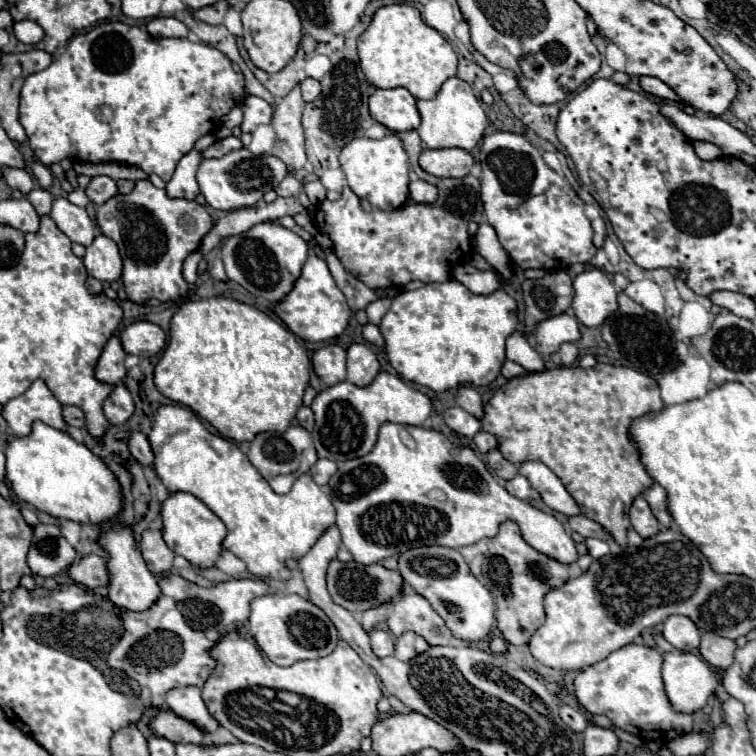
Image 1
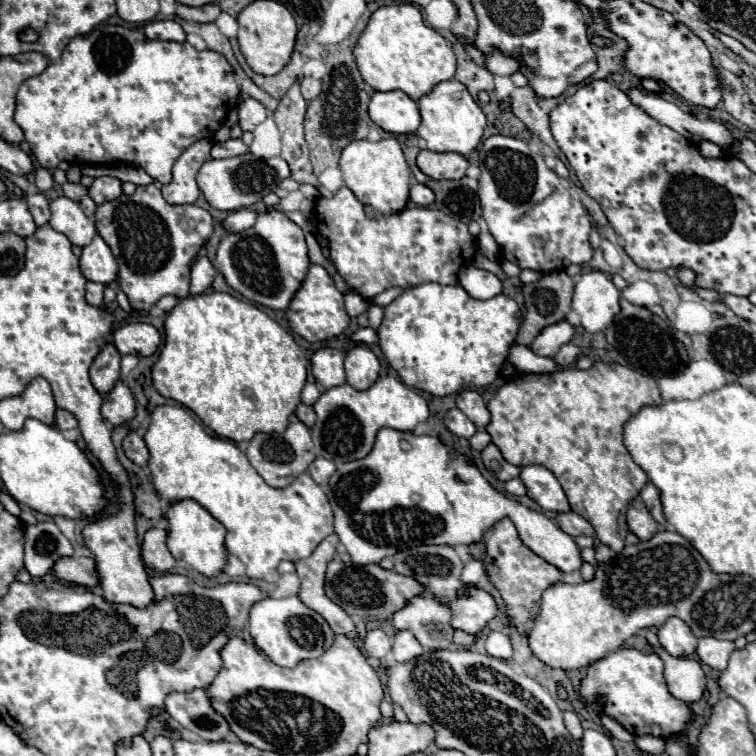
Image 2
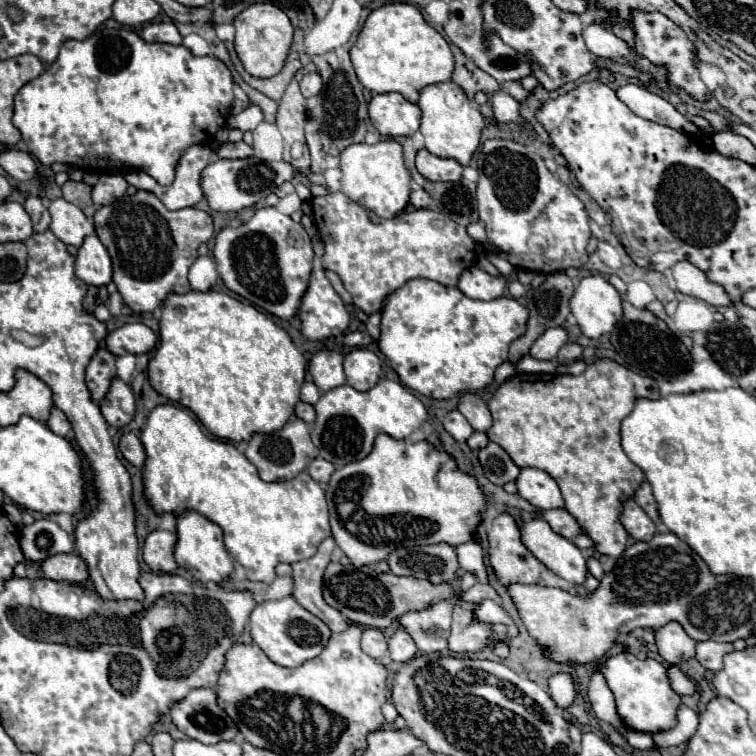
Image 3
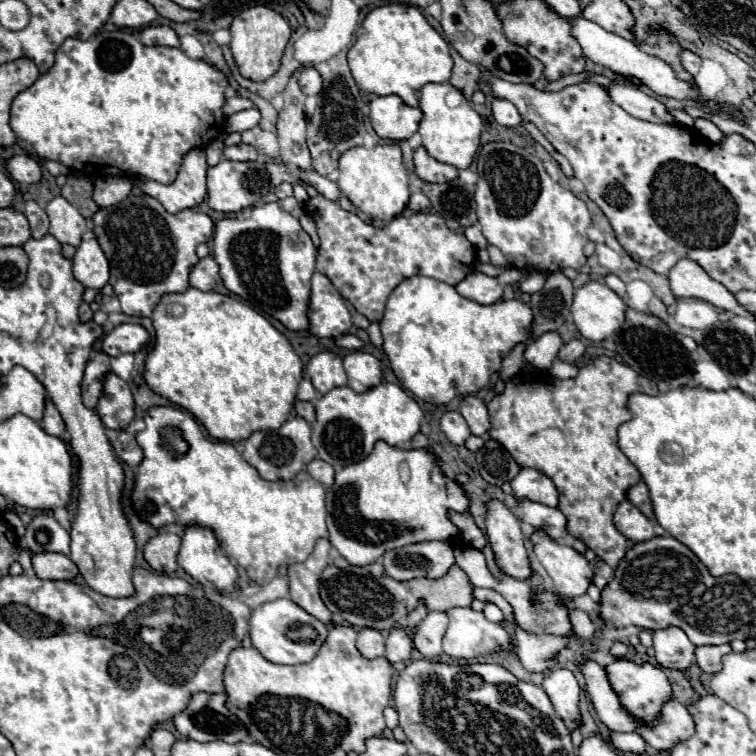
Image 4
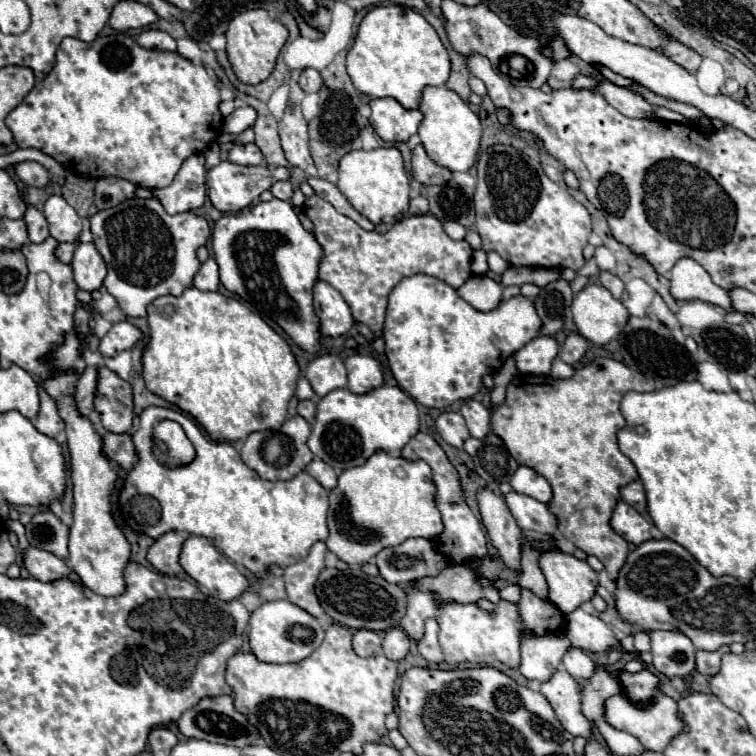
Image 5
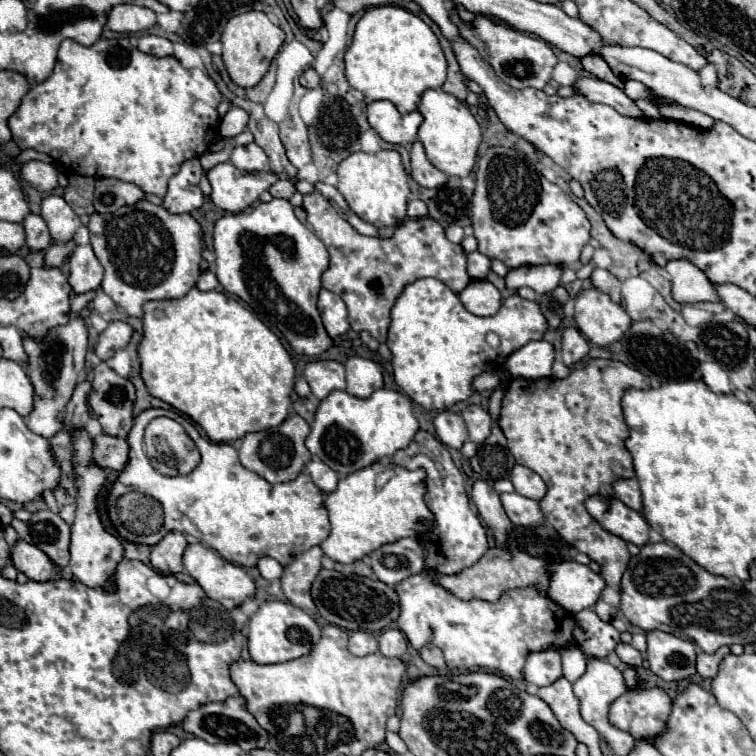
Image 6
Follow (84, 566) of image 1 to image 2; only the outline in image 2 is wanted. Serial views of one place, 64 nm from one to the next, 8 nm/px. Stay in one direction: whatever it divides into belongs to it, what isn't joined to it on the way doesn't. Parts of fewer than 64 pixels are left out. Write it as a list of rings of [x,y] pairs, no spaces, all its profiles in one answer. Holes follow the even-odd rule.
[[[90,556],[62,558],[56,562],[52,572],[66,582],[80,584],[86,588],[94,588],[100,584],[100,574],[96,572],[96,560],[92,560]]]

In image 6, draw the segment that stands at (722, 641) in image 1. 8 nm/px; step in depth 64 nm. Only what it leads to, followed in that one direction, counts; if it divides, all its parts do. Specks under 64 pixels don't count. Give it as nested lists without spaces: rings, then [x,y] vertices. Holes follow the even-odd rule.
[[[722,646],[720,650],[716,650],[714,654],[706,654],[706,652],[698,652],[698,674],[702,678],[714,678],[718,674],[718,666],[722,662],[722,658],[730,652],[728,646]]]

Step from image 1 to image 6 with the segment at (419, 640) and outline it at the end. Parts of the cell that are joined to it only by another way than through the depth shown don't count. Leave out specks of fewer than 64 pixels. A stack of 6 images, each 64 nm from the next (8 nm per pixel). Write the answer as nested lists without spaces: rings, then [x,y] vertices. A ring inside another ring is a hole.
[[[398,628],[384,630],[378,642],[380,642],[380,652],[388,658],[402,658],[408,650],[408,638]]]

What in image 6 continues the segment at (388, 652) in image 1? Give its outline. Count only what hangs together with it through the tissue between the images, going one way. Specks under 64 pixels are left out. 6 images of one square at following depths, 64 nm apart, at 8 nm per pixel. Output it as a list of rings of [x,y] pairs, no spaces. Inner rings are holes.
[[[356,630],[350,632],[350,642],[348,648],[354,656],[368,656],[368,654],[376,654],[378,652],[378,638],[372,632],[364,632],[364,630]]]

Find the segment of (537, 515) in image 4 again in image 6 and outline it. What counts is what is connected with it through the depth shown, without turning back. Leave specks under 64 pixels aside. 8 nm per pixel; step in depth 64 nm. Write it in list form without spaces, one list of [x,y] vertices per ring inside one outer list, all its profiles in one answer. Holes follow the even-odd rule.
[[[518,492],[502,494],[500,498],[502,498],[504,510],[514,526],[532,528],[532,524],[544,524],[544,514],[540,512],[540,504],[536,500],[526,498]]]

